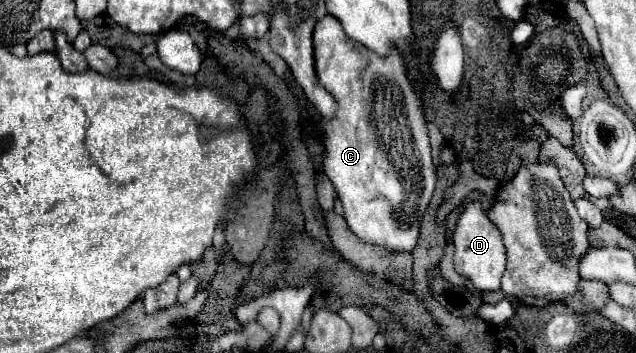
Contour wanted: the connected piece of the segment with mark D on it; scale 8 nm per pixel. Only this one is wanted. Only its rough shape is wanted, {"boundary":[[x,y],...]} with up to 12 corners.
{"boundary":[[480,202],[460,214],[454,268],[500,290],[506,250]]}

